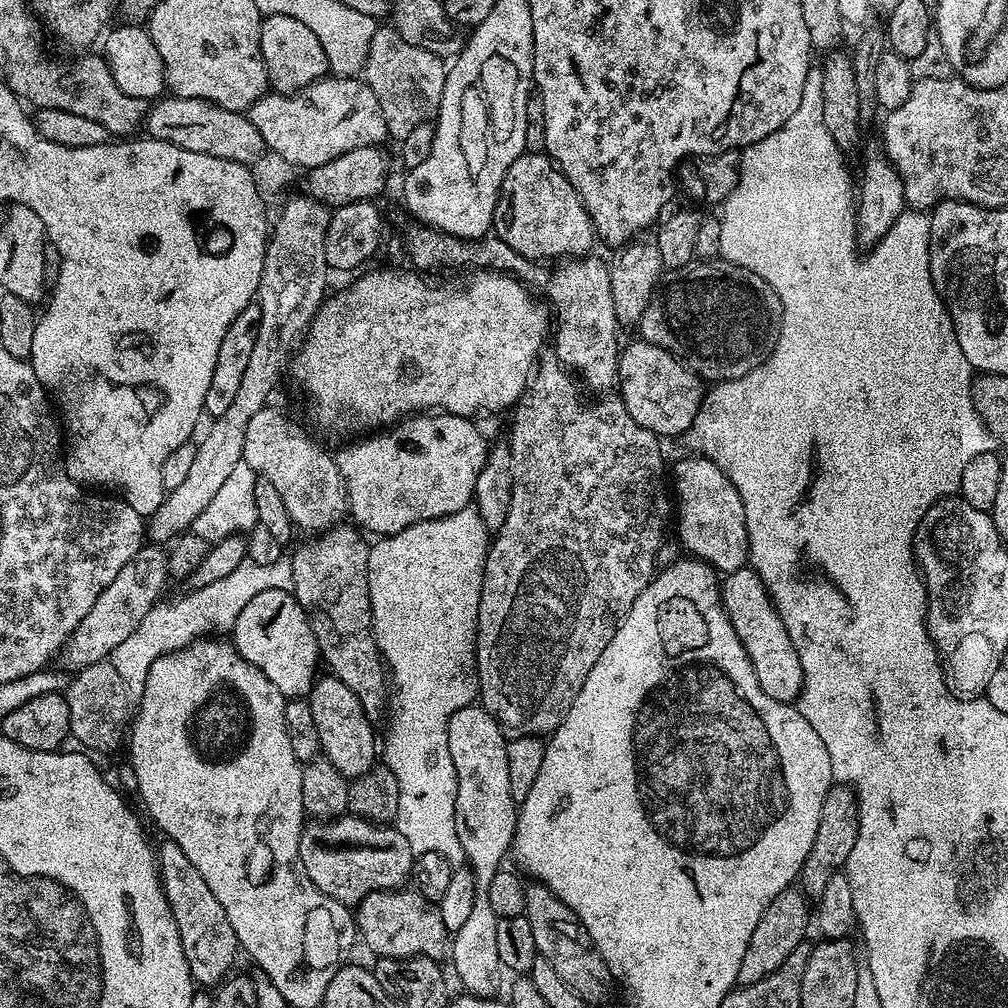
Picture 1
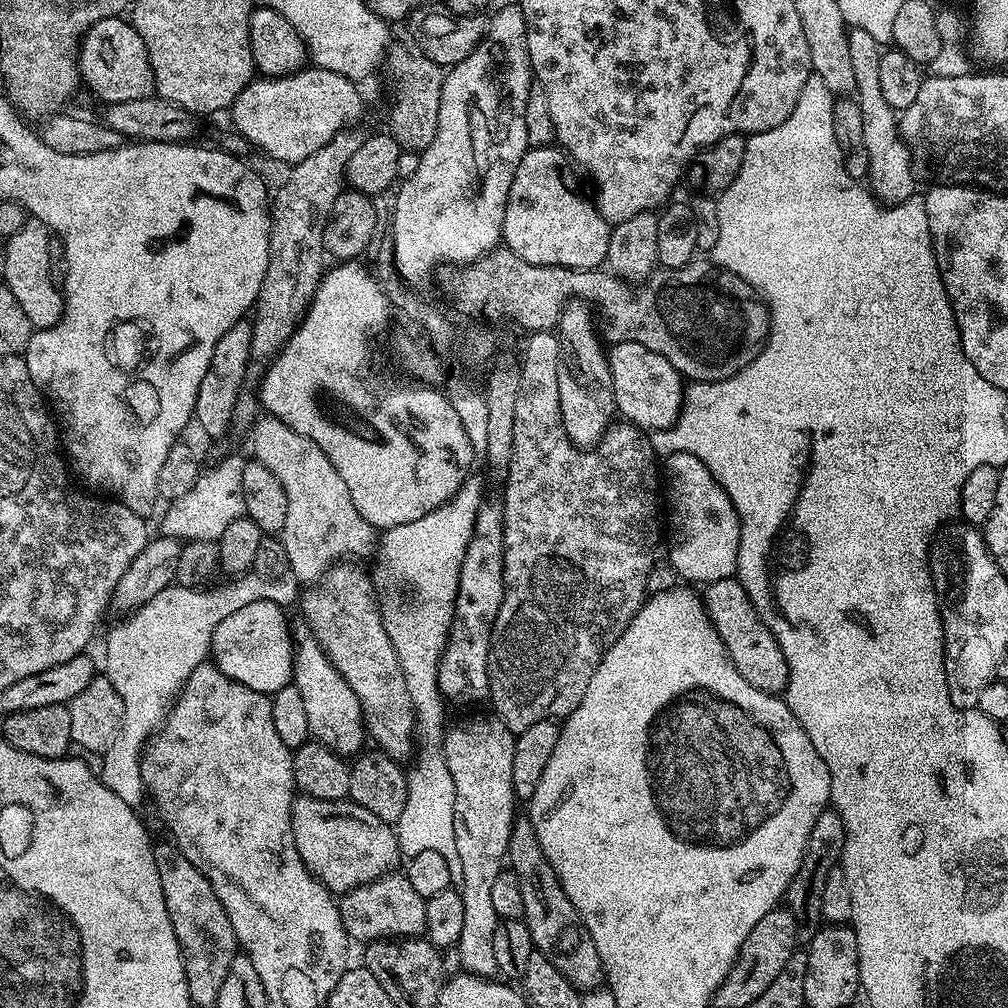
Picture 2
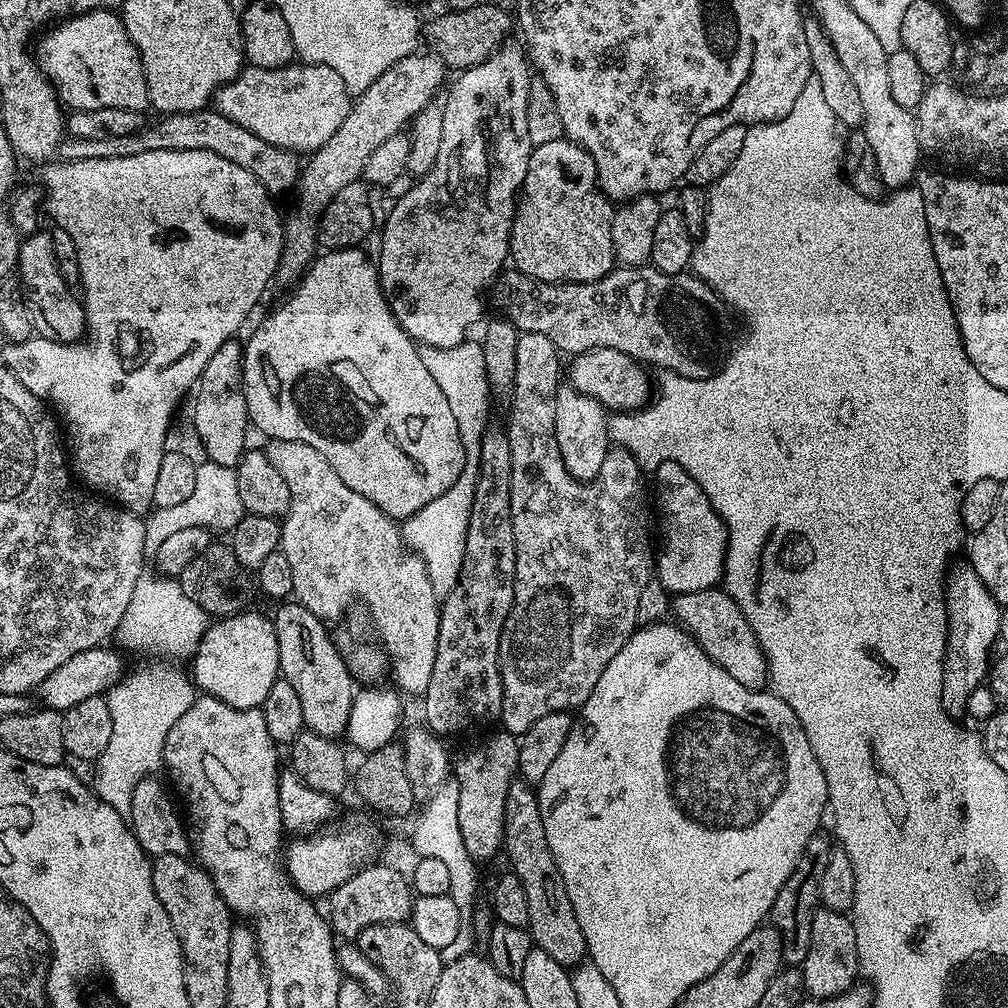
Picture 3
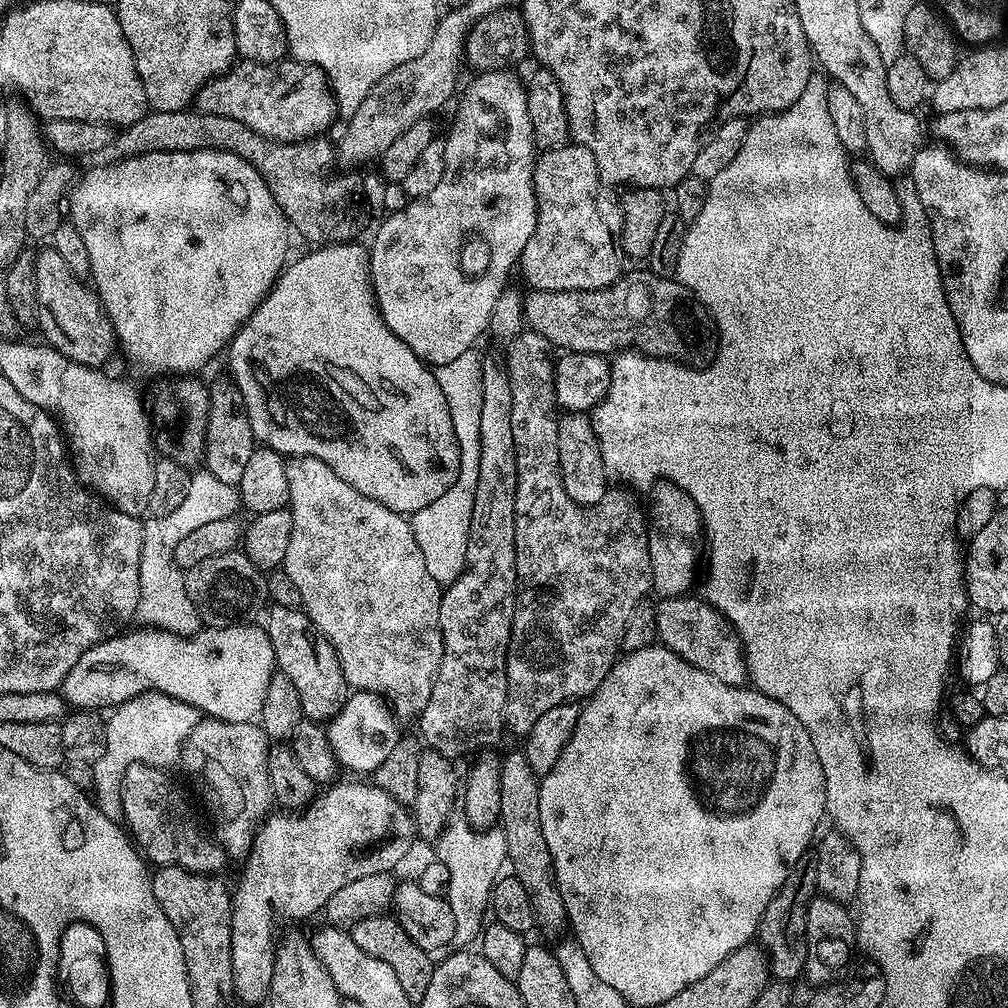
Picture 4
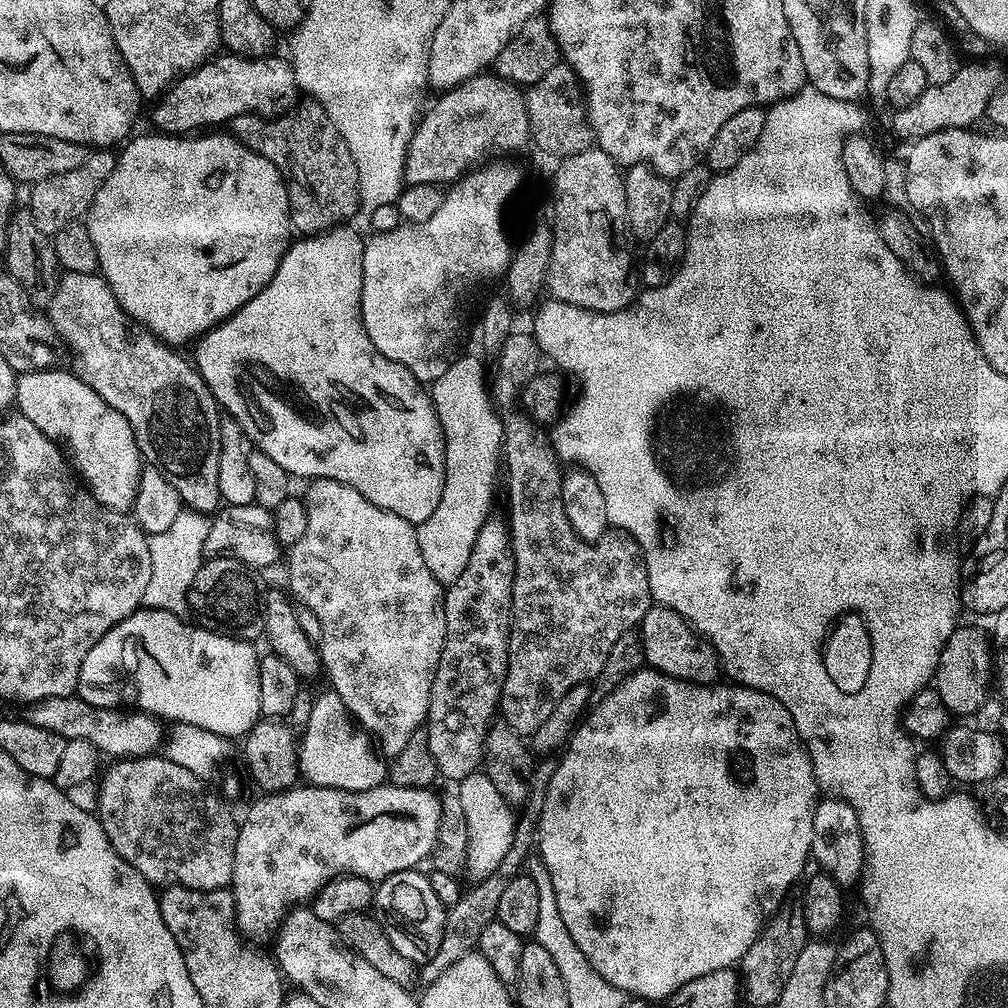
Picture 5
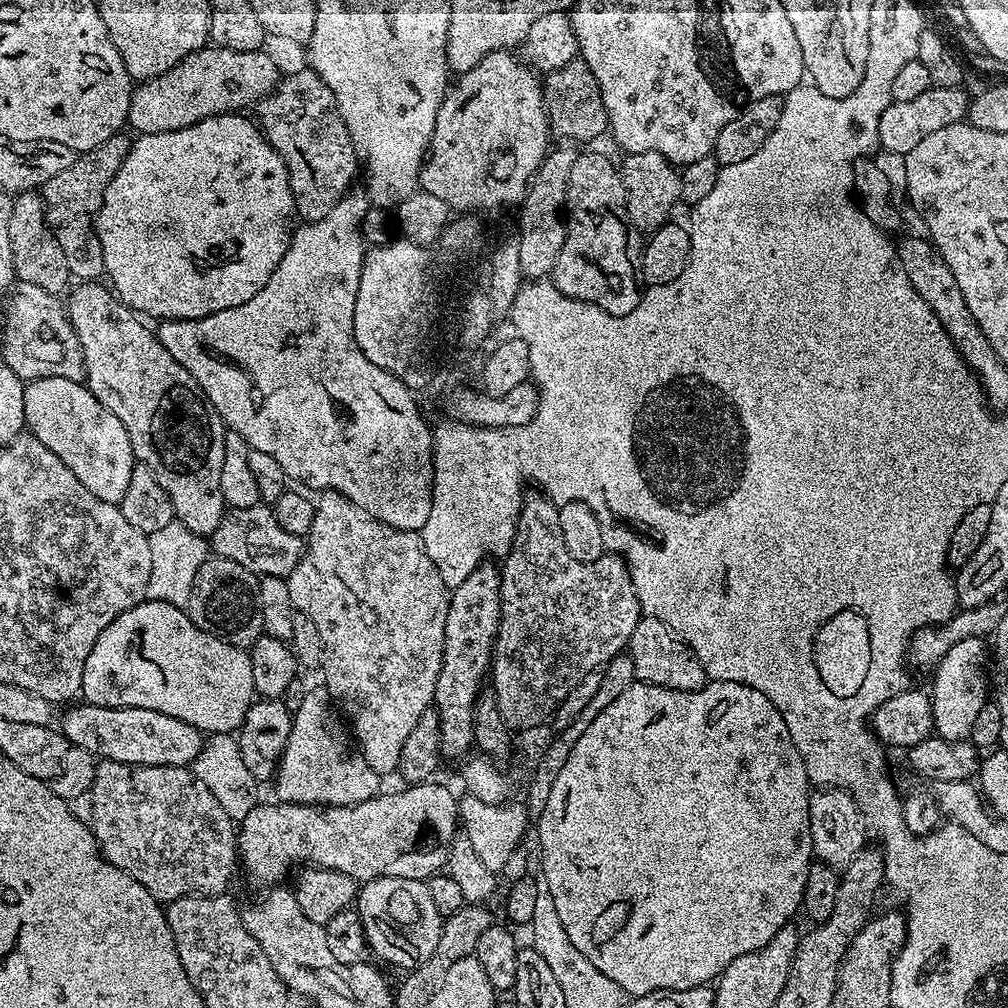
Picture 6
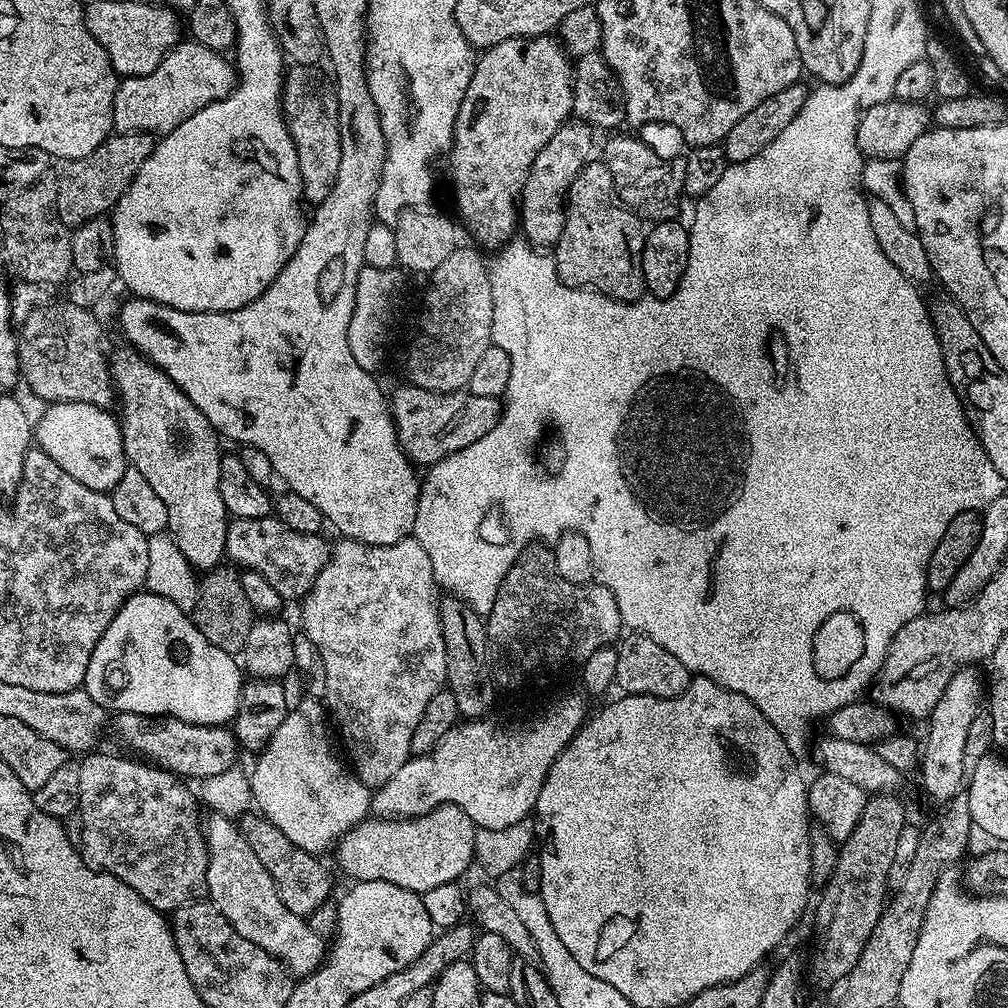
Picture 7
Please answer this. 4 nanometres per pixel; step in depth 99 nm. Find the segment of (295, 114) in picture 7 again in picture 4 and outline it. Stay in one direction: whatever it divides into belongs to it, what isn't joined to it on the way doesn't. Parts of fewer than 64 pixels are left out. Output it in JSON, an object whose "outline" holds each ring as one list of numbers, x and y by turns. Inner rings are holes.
{"outline":[[195,110,183,112,147,111,138,122,119,129,110,146,94,150,82,158,85,169,105,168,118,160,129,160,155,152,193,152,194,150,222,150,238,154,250,162,270,186,270,194,286,214,291,231,296,232,308,246,347,244,355,241,368,220,364,209,364,184,352,172,336,172,338,148,324,136,309,140,267,140,250,130,246,122,222,118,222,114,206,114]]}

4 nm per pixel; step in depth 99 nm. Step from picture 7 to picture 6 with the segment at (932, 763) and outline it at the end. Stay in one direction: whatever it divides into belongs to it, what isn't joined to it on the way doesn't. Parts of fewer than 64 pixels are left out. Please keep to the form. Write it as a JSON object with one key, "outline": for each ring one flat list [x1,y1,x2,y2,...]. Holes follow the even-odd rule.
{"outline":[[981,637,962,638,960,642,954,642,950,650,941,658,934,669,936,677,932,680,930,695,932,698,932,709,934,710,934,732,943,740,966,740,971,737,972,727,982,706,990,700,990,652,984,649,985,641]]}

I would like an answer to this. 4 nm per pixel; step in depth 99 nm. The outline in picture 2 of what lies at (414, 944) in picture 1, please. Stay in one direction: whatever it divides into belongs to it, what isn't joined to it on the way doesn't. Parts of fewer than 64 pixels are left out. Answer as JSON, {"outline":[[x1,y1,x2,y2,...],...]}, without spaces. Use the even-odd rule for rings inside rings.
{"outline":[[389,874,381,880,358,886,339,897,338,907,344,928,351,939,375,942,385,938,416,938,427,929,426,902,410,886,407,875]]}

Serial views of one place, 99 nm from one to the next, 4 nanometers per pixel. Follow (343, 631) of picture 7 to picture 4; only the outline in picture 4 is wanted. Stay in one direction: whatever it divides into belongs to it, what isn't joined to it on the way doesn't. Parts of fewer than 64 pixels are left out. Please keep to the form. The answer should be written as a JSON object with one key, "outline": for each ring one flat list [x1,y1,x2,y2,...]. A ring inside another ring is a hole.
{"outline":[[291,457,286,463,286,477,293,530,282,571,298,586,304,603,302,610,334,646,349,689,372,692,383,698,401,721,415,721,426,702,430,702,430,690,434,690,434,678,442,662,444,639,438,618,442,585,434,582,430,570,426,570,426,558,418,550,409,517,374,502,374,498,366,498,366,494,358,494,354,486,342,482,318,458]]}

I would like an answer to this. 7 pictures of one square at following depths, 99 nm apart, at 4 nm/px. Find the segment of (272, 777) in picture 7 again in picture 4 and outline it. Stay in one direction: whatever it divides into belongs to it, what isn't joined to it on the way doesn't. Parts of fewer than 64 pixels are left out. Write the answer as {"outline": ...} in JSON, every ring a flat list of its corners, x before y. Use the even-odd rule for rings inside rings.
{"outline":[[353,691,340,713,326,724,328,744,336,756,337,765,341,769,349,768,352,772,375,774,396,745,398,731,395,723,394,713,387,703,372,692]]}

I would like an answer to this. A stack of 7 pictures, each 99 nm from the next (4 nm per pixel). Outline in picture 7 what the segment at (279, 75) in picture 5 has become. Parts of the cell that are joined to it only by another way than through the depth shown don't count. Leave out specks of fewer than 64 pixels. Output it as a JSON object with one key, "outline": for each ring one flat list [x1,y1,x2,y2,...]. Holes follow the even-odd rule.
{"outline":[[191,38,181,39,150,74,126,76,117,83,112,103,113,129,120,134,172,132,182,126,190,114,198,114,198,110,210,106,210,102,226,98,237,83,233,61,225,53,210,50]]}

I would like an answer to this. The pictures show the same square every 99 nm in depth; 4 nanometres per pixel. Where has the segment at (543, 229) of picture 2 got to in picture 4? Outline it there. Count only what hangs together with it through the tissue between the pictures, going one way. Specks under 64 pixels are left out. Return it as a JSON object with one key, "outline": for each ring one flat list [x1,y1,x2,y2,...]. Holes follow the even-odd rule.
{"outline":[[575,142,536,157,532,175,536,191,536,229,520,255,519,271,524,271,528,288,538,292,593,292,608,288,625,271,626,257,622,246,624,215,620,200,612,197,609,185,600,176,594,154]]}

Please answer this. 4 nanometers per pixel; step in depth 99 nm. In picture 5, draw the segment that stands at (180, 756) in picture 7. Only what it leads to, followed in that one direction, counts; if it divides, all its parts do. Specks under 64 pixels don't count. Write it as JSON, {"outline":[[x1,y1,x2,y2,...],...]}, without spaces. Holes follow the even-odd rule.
{"outline":[[79,694,42,698,32,704,25,704,22,708,22,718,30,722,30,726,42,726,42,730,54,730,54,734,62,734,62,738,66,741,90,742,105,757,112,756,108,758,151,756,162,742,159,726,161,723,157,717,139,710,99,708,86,702]]}

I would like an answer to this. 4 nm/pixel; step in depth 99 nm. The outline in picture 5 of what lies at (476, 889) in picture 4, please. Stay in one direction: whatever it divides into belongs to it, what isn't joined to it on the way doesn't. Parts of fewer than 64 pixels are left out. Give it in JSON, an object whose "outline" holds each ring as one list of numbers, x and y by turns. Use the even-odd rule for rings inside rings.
{"outline":[[477,770,474,774,468,775,466,779,459,781,456,791,461,799,462,811,465,814,467,832,467,856,465,859,465,869,467,875,471,875,473,881,483,880,498,868,502,859,506,856,511,842,513,842,513,830,515,828,515,815,511,805,508,805,498,790,494,787,494,782,483,773]]}

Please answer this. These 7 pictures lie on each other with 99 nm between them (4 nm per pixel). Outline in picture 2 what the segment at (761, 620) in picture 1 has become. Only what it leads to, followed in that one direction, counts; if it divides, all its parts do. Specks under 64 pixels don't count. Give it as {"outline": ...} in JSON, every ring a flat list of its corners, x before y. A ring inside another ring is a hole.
{"outline":[[739,579,719,580,707,585,703,589,702,599,708,611,708,619,720,635,738,674,742,674,742,678,746,678,746,682,750,682,750,686,759,692,783,693,788,687,788,663,774,634,760,621]]}

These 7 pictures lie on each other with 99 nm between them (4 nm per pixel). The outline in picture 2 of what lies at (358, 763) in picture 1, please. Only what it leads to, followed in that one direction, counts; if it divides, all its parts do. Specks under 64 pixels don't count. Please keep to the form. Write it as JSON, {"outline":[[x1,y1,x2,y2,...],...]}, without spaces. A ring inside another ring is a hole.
{"outline":[[304,622,294,628,291,683,302,694,302,702,310,721,311,739,324,744,340,757,355,757,365,747,363,744,366,741,366,725,364,711,360,709,360,699,358,694,354,694,354,690,350,690,346,678,342,678,342,674,334,670,334,662,330,662,330,658,314,638,312,629]]}

